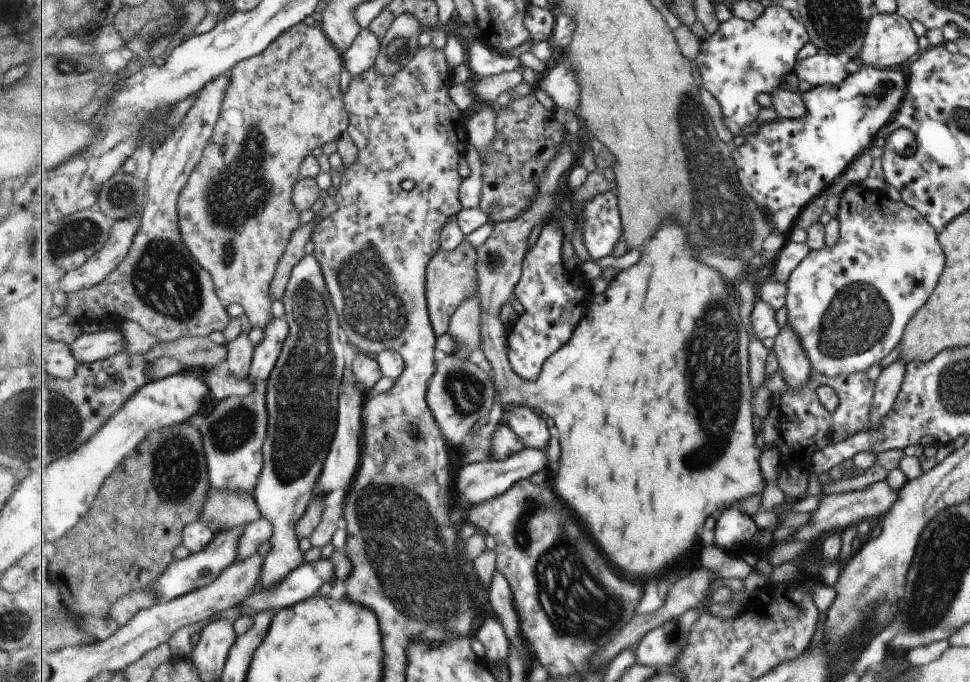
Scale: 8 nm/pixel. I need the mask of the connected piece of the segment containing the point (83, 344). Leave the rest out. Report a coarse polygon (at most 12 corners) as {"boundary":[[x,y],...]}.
{"boundary":[[110,325],[82,333],[71,346],[80,363],[123,353],[126,336]]}

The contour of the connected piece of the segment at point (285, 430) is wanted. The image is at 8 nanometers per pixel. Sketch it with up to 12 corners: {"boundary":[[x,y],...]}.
{"boundary":[[313,253],[282,293],[255,500],[274,524],[261,585],[305,563],[299,520],[335,438],[347,368]]}

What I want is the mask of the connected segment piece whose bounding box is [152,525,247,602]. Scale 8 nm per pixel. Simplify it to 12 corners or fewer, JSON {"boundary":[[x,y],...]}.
{"boundary":[[247,526],[171,563],[152,587],[160,602],[211,584],[237,560]]}

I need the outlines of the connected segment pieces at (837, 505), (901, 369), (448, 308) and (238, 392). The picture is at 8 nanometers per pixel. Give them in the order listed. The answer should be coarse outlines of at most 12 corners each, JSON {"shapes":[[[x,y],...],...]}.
{"shapes":[[[884,480],[825,495],[786,542],[843,531],[896,501]],[[896,359],[874,382],[870,426],[891,408],[906,371]],[[440,248],[426,297],[435,334],[478,294],[478,249]],[[225,363],[202,370],[214,402],[254,391],[251,379],[238,379]]]}

